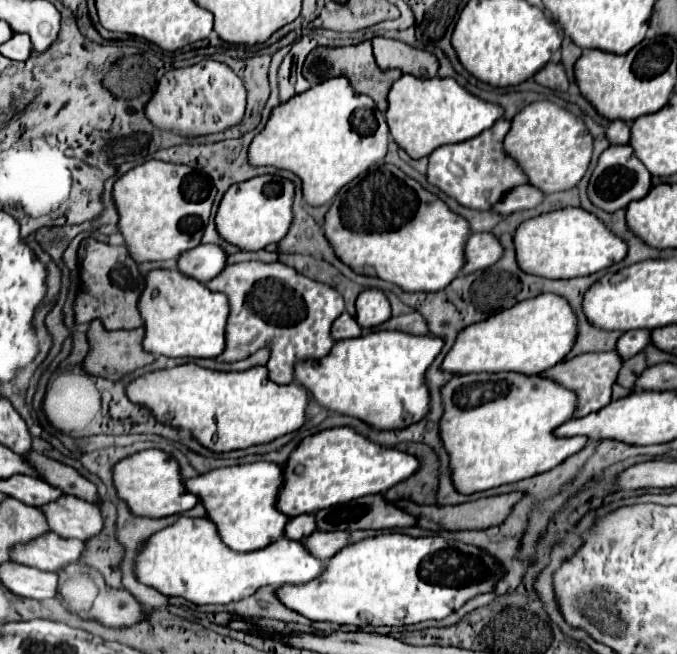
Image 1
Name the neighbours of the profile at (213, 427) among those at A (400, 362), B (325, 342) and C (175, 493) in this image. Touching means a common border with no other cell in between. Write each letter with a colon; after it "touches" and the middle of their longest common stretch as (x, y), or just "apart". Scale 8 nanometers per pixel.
A: touches (304, 389)
B: touches (275, 381)
C: apart

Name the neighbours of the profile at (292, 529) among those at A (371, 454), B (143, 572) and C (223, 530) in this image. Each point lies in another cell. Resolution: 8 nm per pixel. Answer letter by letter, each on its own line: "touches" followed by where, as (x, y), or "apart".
A: touches (300, 514)
B: touches (291, 539)
C: touches (284, 527)

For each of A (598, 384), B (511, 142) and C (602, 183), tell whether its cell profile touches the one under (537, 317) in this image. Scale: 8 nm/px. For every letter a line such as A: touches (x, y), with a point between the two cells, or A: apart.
A: touches (553, 365)
B: apart
C: apart

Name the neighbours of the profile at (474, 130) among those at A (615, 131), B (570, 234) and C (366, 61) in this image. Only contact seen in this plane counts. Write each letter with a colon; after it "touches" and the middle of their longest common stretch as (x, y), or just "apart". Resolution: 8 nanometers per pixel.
A: apart
B: apart
C: touches (388, 92)

